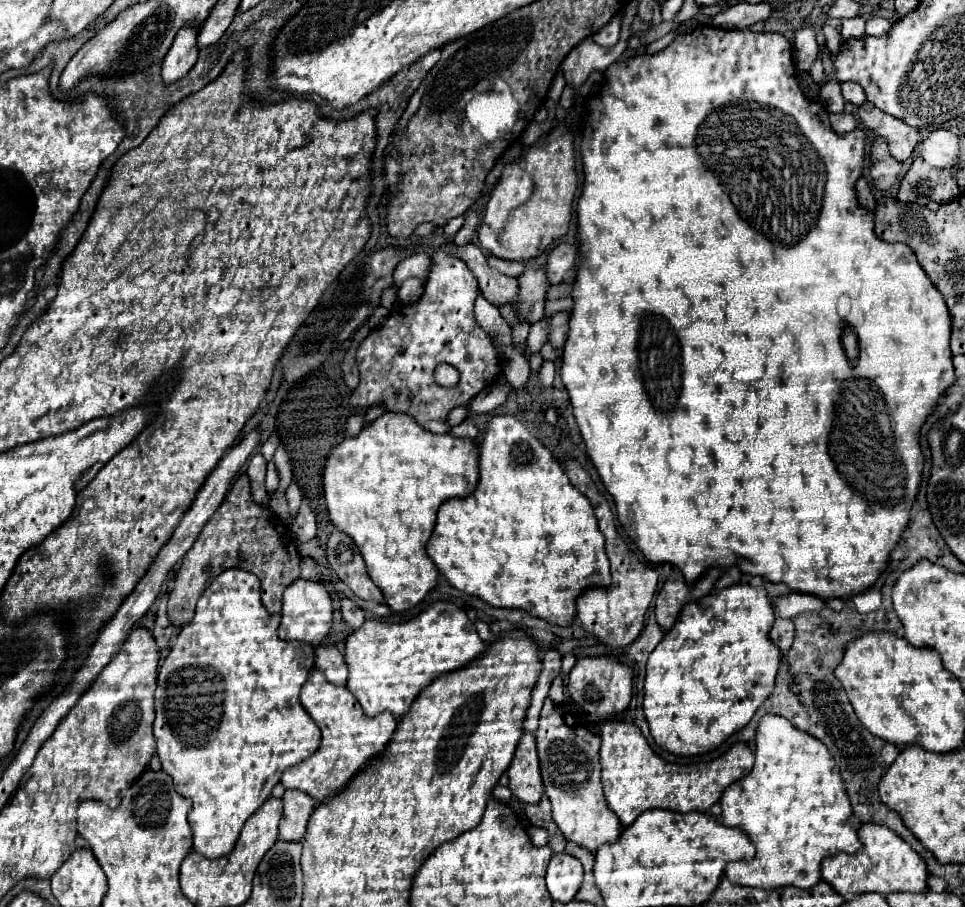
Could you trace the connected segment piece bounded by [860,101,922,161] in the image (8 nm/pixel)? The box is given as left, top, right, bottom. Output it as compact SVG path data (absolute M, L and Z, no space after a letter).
M862 103L860 105L860 119L862 123L872 129L878 137L886 137L890 143L890 153L898 161L906 161L912 157L914 149L922 143L920 129L908 127L902 119L896 119L884 111L880 111L872 103Z

